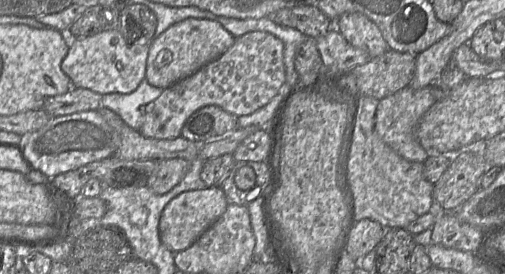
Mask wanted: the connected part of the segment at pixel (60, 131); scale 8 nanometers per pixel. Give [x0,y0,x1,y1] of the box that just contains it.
[21,110,120,178]

